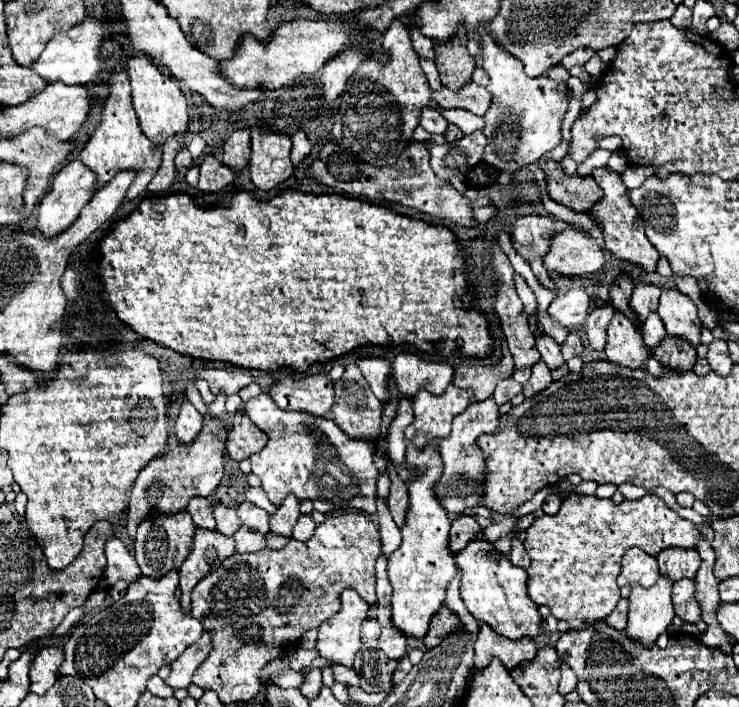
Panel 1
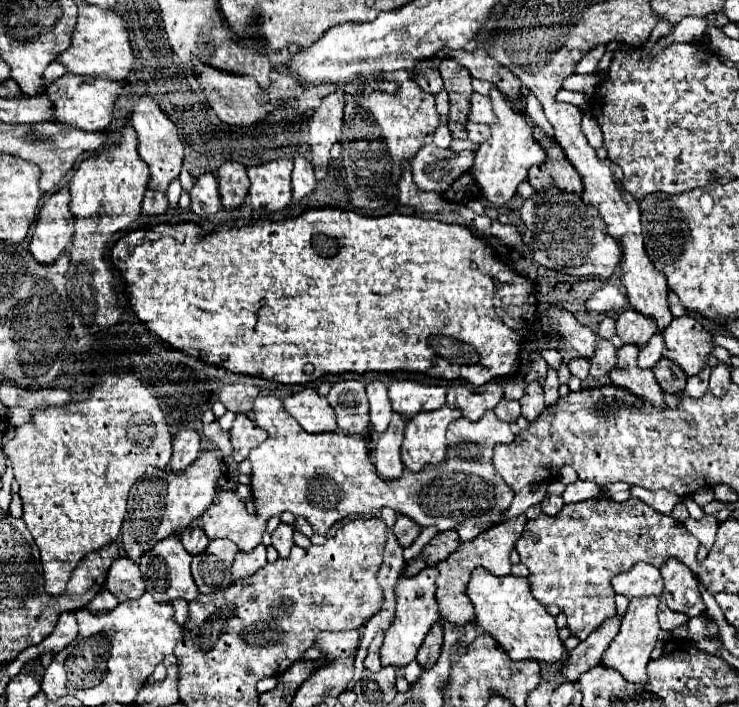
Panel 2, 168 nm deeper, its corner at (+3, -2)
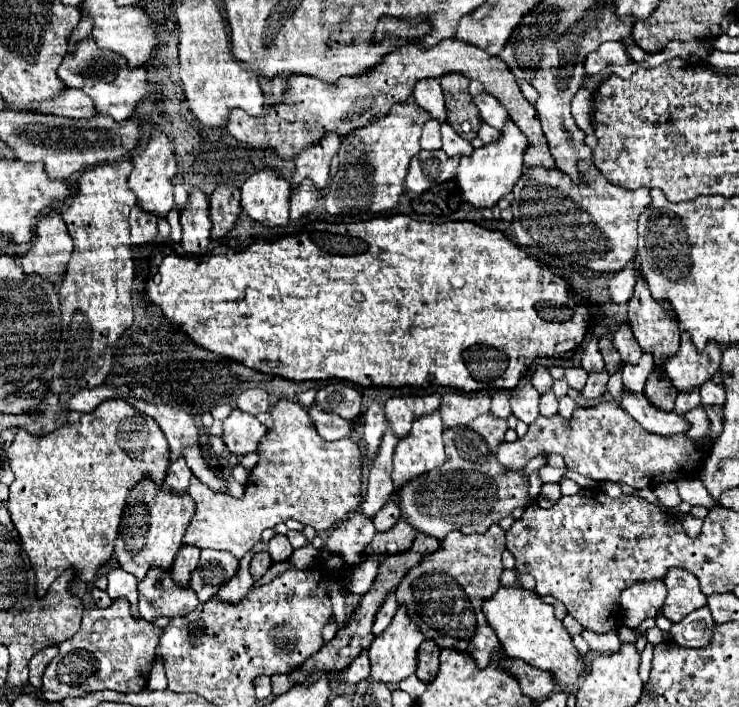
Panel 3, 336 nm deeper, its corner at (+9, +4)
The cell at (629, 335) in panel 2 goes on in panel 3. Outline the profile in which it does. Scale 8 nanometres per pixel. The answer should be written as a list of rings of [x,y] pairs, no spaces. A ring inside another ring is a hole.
[[[623,322],[623,324],[617,326],[617,330],[613,334],[613,344],[619,350],[623,362],[631,362],[631,364],[639,362],[641,348],[639,348],[639,342],[635,340],[635,336],[631,332],[631,326],[627,322]]]

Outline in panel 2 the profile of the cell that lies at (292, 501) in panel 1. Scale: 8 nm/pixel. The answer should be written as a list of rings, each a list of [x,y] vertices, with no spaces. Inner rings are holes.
[[[279,524],[279,528],[271,534],[273,548],[279,552],[279,558],[287,558],[293,548],[293,526]]]

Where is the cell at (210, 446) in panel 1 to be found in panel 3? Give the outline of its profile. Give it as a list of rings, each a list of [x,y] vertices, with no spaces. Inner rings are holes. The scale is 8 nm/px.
[[[143,478],[131,492],[121,516],[121,526],[115,544],[115,556],[125,572],[143,580],[151,566],[169,570],[177,550],[183,544],[183,534],[195,512],[195,500],[191,496],[171,496],[165,488],[157,486],[151,478]]]

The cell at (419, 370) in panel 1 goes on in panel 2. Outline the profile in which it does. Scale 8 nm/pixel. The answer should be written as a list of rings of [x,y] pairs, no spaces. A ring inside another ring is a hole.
[[[397,380],[389,386],[389,400],[405,420],[419,412],[431,412],[445,406],[445,386],[427,386],[413,380]]]

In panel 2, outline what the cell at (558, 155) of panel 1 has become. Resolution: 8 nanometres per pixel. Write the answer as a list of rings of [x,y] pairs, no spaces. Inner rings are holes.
[[[531,92],[527,94],[527,114],[537,122],[539,128],[554,140],[554,130],[551,124],[547,122],[545,114],[543,114],[543,106],[541,106],[541,102],[539,102]]]

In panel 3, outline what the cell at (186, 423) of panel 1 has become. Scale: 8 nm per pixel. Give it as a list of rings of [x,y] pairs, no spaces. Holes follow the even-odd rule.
[[[181,456],[179,460],[175,460],[175,462],[169,464],[169,470],[167,470],[167,476],[165,476],[165,480],[163,480],[163,486],[169,488],[169,490],[173,490],[173,492],[177,492],[177,494],[187,492],[191,474],[193,474],[193,472],[189,470],[189,466],[185,464],[185,460],[183,460],[183,456]]]

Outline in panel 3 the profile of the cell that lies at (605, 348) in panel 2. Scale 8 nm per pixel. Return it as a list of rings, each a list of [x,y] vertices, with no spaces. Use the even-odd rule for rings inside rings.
[[[603,368],[603,370],[599,370],[599,372],[589,372],[587,384],[585,384],[585,388],[581,390],[581,394],[583,394],[585,398],[599,398],[599,396],[605,392],[607,380],[609,380],[607,368]]]

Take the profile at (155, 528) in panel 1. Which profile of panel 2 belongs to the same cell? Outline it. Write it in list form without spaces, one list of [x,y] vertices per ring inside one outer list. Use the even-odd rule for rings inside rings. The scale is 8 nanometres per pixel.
[[[165,538],[165,542],[159,542],[145,558],[141,558],[141,572],[147,584],[147,592],[153,596],[155,602],[175,602],[177,598],[183,598],[185,602],[191,602],[197,598],[199,590],[191,576],[191,554],[185,554],[185,548],[181,546],[181,538]]]

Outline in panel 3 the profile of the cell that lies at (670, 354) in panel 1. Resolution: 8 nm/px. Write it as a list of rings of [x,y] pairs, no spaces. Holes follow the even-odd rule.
[[[655,368],[649,374],[649,380],[645,384],[645,394],[649,402],[661,410],[671,412],[675,406],[675,398],[677,398],[675,386],[671,384],[671,380],[667,380],[667,374],[661,368]]]

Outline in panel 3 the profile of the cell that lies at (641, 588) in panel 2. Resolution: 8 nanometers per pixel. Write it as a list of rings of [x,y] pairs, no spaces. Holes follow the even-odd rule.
[[[643,580],[631,584],[621,592],[621,614],[623,624],[629,628],[639,626],[645,618],[655,618],[663,606],[667,588],[663,580]]]

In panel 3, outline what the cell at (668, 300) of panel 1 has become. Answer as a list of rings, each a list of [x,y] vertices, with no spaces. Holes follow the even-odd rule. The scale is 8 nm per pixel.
[[[681,332],[679,352],[663,360],[663,370],[679,392],[687,392],[709,380],[717,372],[721,358],[723,350],[719,344],[707,344],[703,352],[697,352],[687,332]]]

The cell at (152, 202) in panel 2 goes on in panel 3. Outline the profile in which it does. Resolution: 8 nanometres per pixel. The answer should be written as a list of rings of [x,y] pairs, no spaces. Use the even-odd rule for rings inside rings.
[[[135,204],[131,210],[129,226],[131,226],[131,246],[149,244],[157,236],[157,216],[151,216],[151,212],[143,212],[139,204]]]

